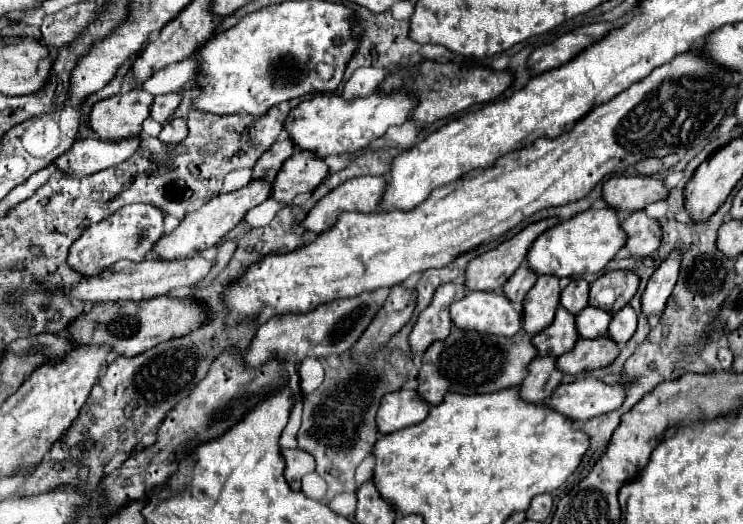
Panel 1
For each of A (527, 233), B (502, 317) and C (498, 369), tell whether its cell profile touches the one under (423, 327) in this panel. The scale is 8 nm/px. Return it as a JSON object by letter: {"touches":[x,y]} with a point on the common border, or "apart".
{"A":{"touches":[465,285]},"B":{"touches":[450,306]},"C":{"touches":[438,339]}}

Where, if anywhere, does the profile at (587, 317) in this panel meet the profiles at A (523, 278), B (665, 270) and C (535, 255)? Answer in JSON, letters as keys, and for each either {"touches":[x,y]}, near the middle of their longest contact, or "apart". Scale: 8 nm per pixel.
{"A":"apart","B":"apart","C":"apart"}

